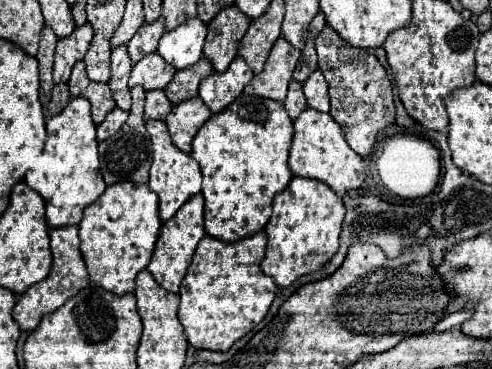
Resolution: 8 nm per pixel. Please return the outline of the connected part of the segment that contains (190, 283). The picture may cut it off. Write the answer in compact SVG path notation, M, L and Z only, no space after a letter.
M262 231L234 243L224 243L210 235L198 243L180 287L178 309L178 319L192 347L228 351L234 341L250 333L266 317L278 287L274 279L264 275L260 269L264 253L266 235Z

